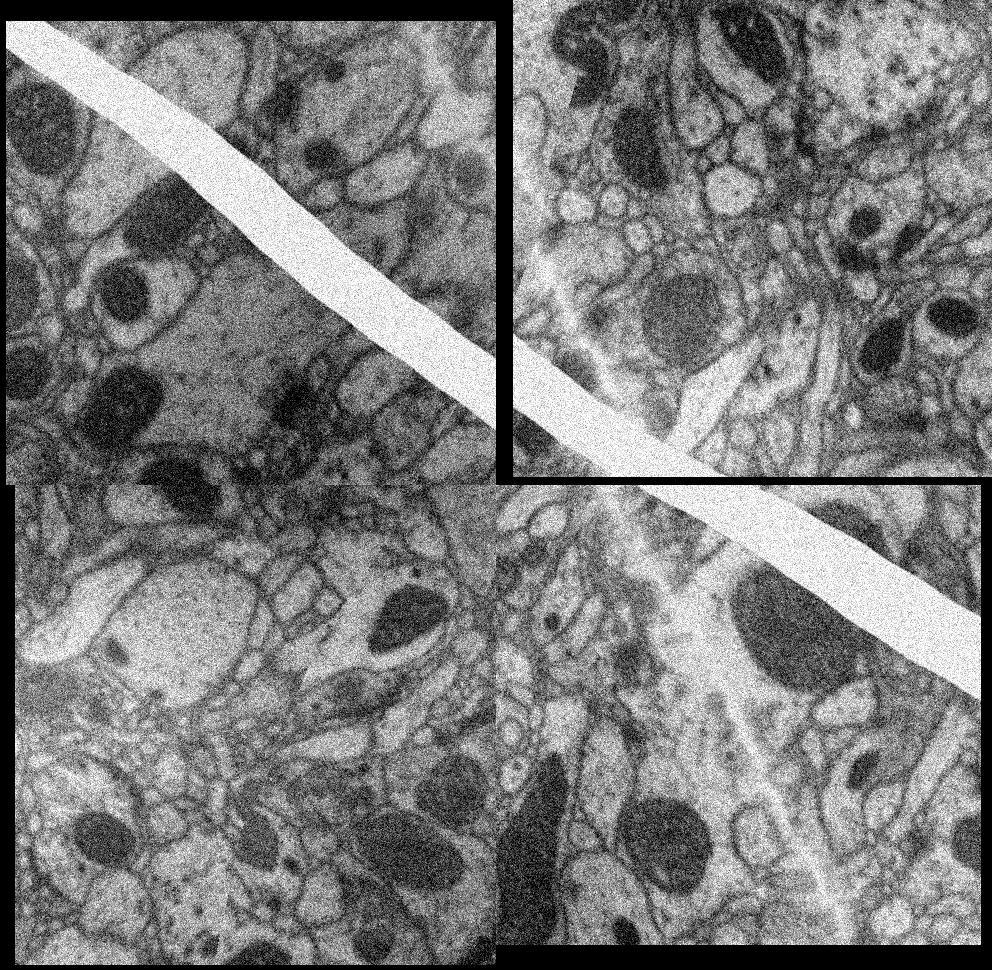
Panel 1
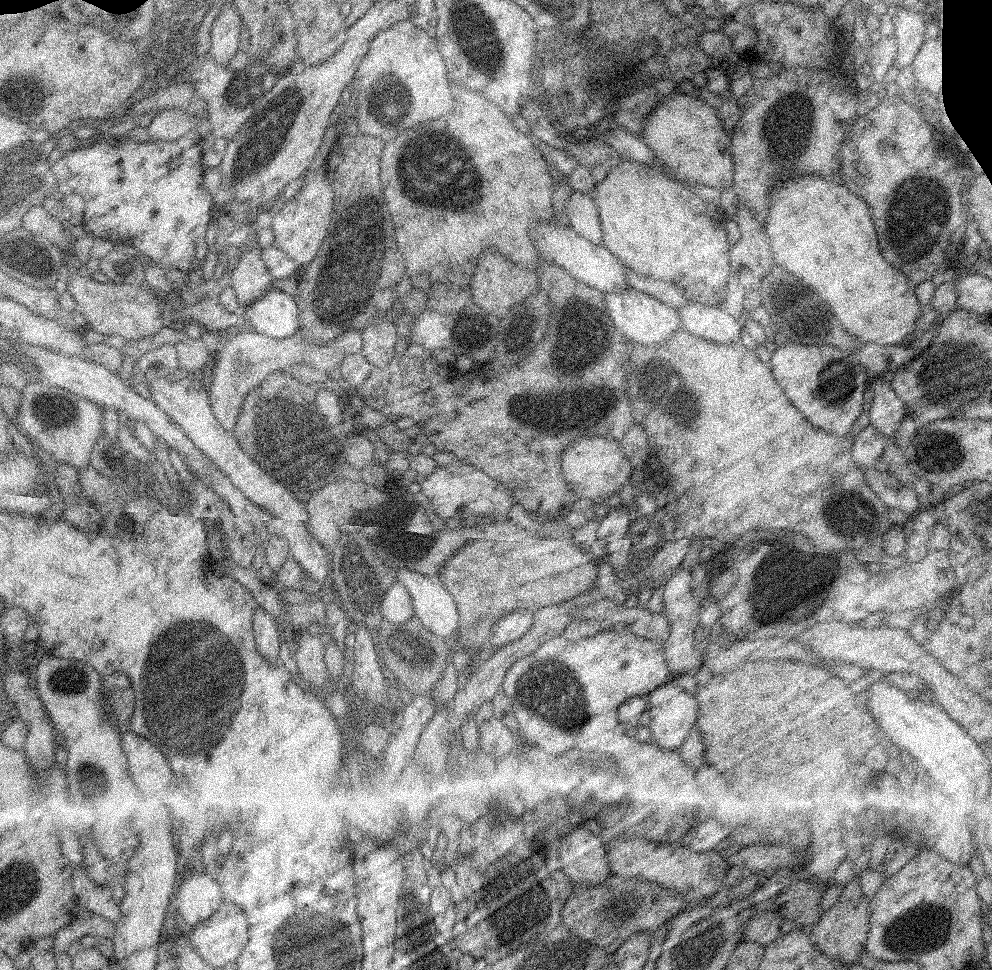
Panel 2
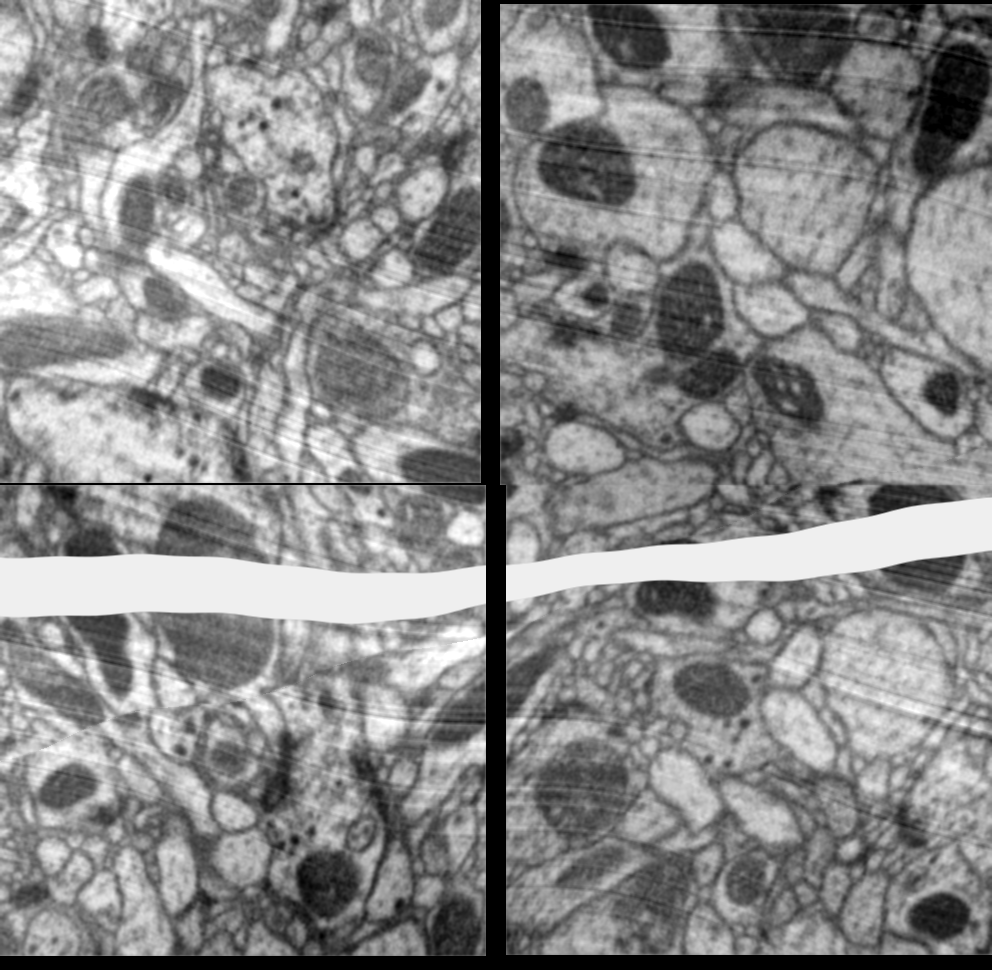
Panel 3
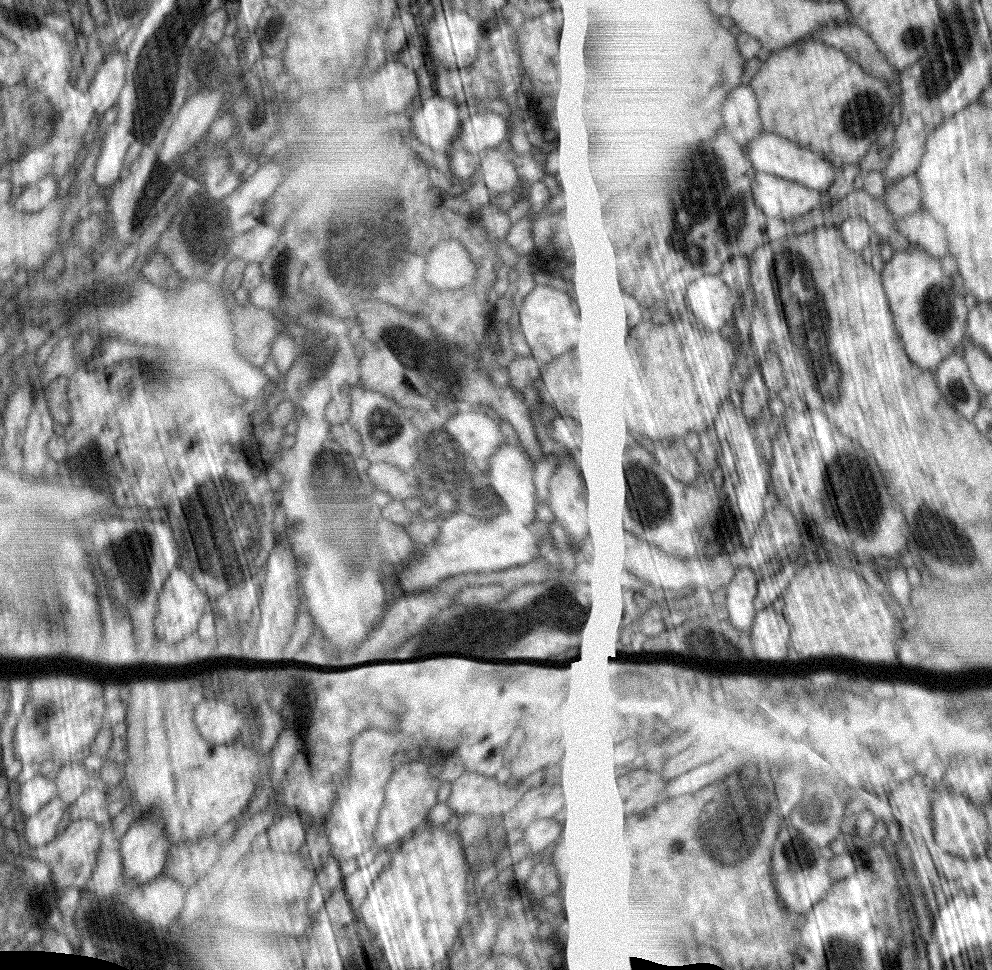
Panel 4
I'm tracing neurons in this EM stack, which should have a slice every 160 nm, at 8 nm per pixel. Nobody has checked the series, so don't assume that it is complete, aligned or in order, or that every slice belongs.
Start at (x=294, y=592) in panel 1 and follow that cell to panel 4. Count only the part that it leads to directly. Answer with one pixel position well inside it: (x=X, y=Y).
(x=769, y=639)

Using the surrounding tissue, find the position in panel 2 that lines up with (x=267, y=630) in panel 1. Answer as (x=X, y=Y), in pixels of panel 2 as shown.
(x=696, y=736)

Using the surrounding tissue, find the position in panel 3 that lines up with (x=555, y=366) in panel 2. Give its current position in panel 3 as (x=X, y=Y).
(x=673, y=338)

